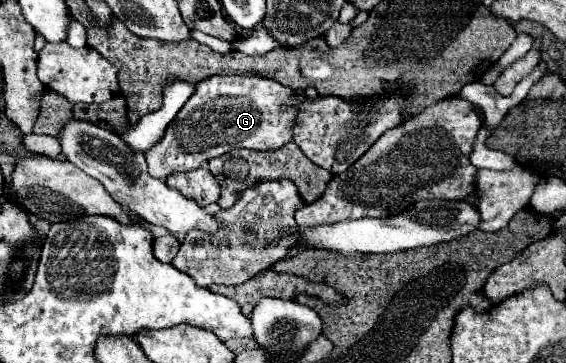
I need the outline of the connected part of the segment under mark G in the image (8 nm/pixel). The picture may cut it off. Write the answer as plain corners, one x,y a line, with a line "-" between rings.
215,75
203,81
197,81
193,97
183,105
177,117
169,123
163,139
145,153
151,177
167,179
173,173
197,169
205,165
209,159
229,153
231,149
237,149
237,147
255,149
255,151
283,147
285,143
291,141
291,127
295,123
295,101
291,99
291,95
295,93
289,87
283,87
279,81
259,77
259,75

